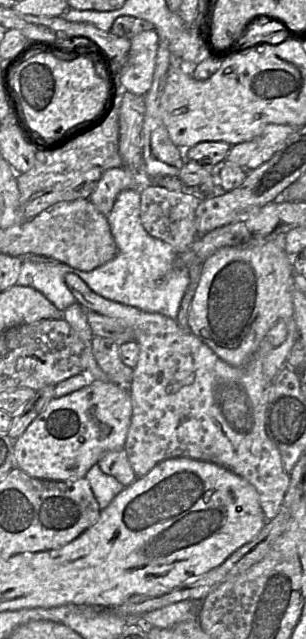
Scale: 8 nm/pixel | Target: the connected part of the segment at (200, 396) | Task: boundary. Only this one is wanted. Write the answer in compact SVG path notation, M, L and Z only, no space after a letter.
M67 274L65 282L76 301L86 310L116 319L134 331L134 341L139 345L140 351L138 362L133 368L132 380L127 386L133 410L124 450L136 475L144 476L160 462L178 457L217 464L251 483L259 494L265 518L276 518L290 487L290 475L283 467L278 448L265 430L272 382L264 374L263 363L268 353L285 339L285 321L278 320L273 325L244 365L233 366L219 358L189 330L181 328L176 319L110 301L94 293L76 274Z

